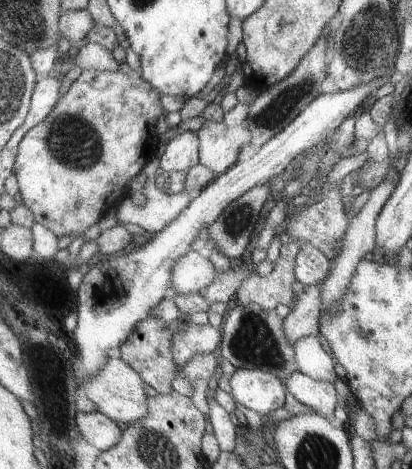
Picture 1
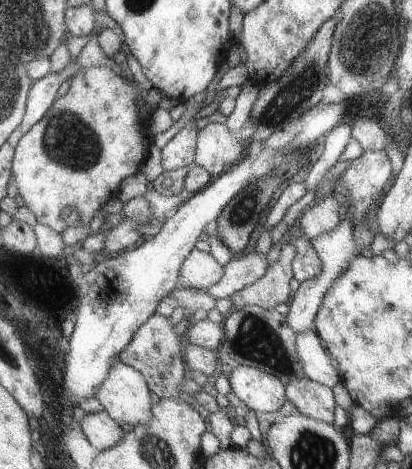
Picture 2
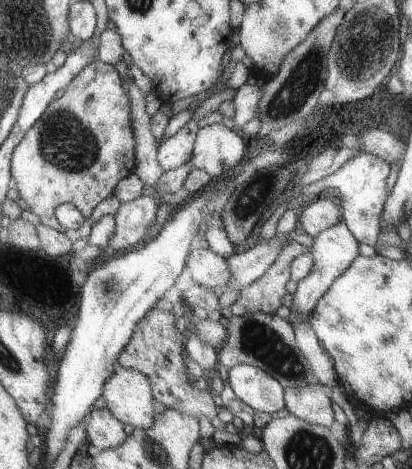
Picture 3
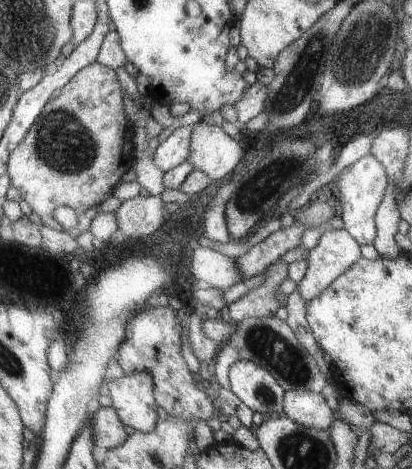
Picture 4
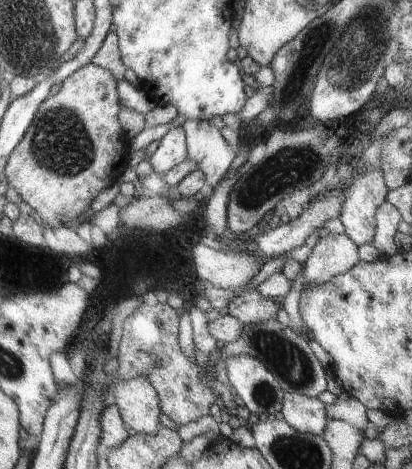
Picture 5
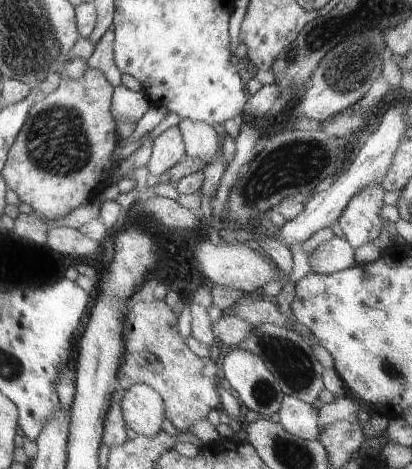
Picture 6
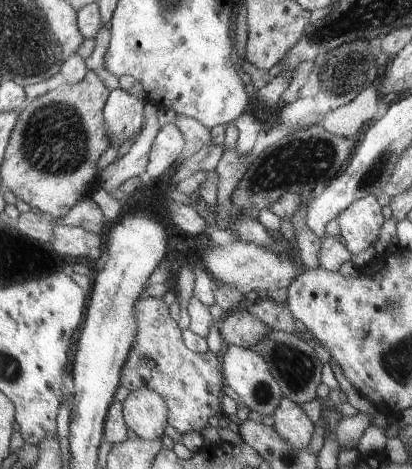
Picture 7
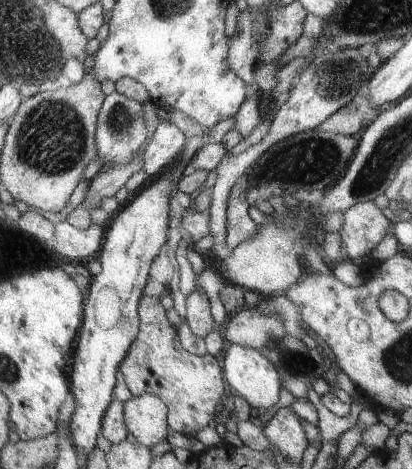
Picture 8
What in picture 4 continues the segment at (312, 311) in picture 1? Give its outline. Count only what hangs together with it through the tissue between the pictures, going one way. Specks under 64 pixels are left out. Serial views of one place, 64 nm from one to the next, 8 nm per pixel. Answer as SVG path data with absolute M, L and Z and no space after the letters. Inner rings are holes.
M343 226L343 228L333 228L333 230L325 230L319 238L319 244L307 254L309 258L309 272L307 276L297 284L297 290L301 294L301 298L305 300L305 306L309 308L309 304L319 298L337 278L341 278L353 264L357 264L359 258L363 258L361 254L361 244L353 238L353 234Z

